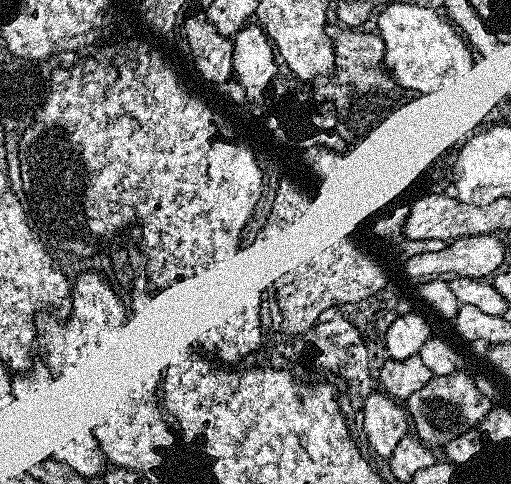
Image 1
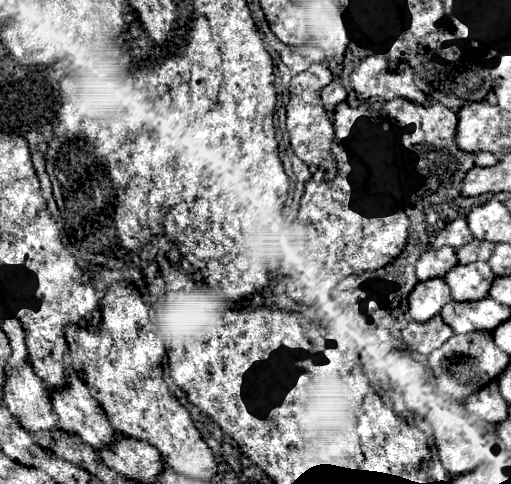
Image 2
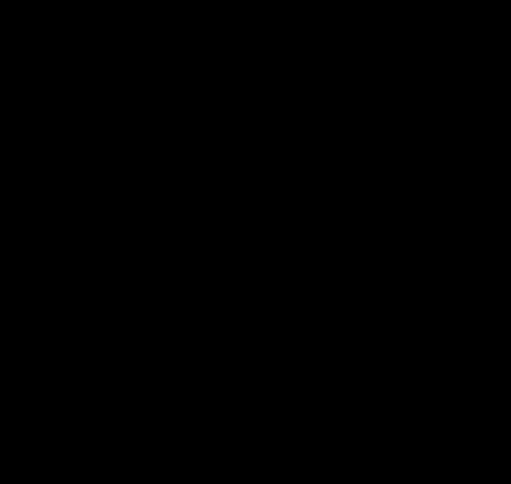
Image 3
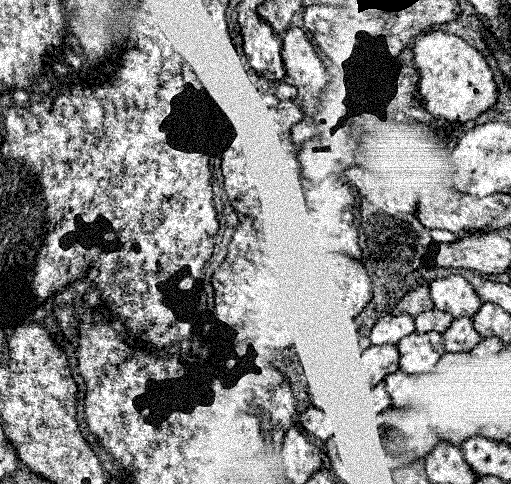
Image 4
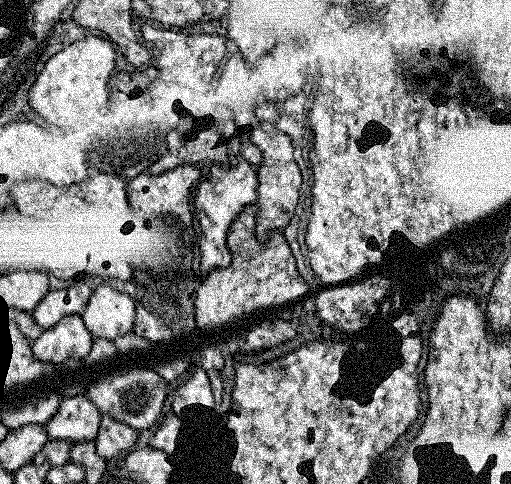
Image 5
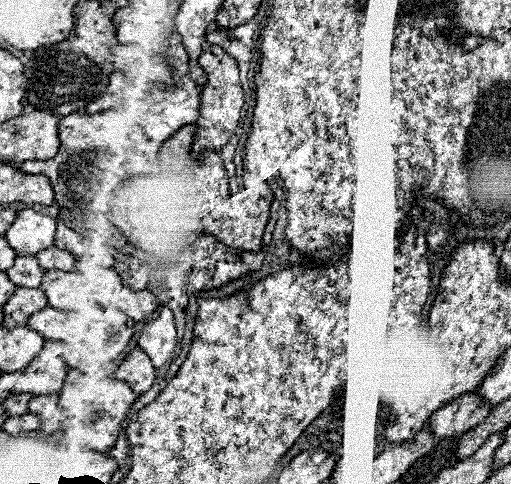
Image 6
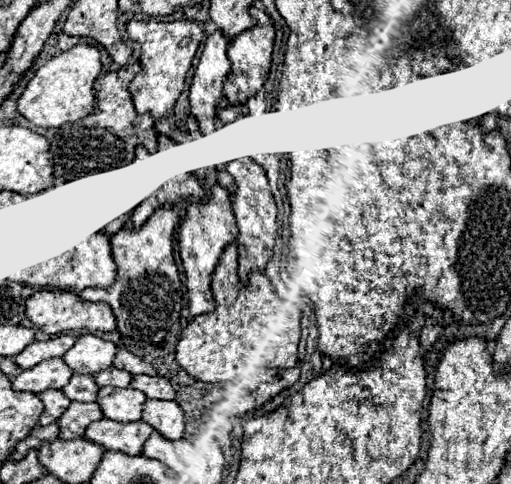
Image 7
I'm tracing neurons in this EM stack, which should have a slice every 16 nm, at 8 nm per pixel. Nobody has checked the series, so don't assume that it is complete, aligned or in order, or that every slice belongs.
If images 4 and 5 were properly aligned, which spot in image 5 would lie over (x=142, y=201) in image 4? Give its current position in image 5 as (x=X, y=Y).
(x=383, y=220)

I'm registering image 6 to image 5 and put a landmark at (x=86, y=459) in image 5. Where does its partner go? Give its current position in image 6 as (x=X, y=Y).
(x=46, y=409)

